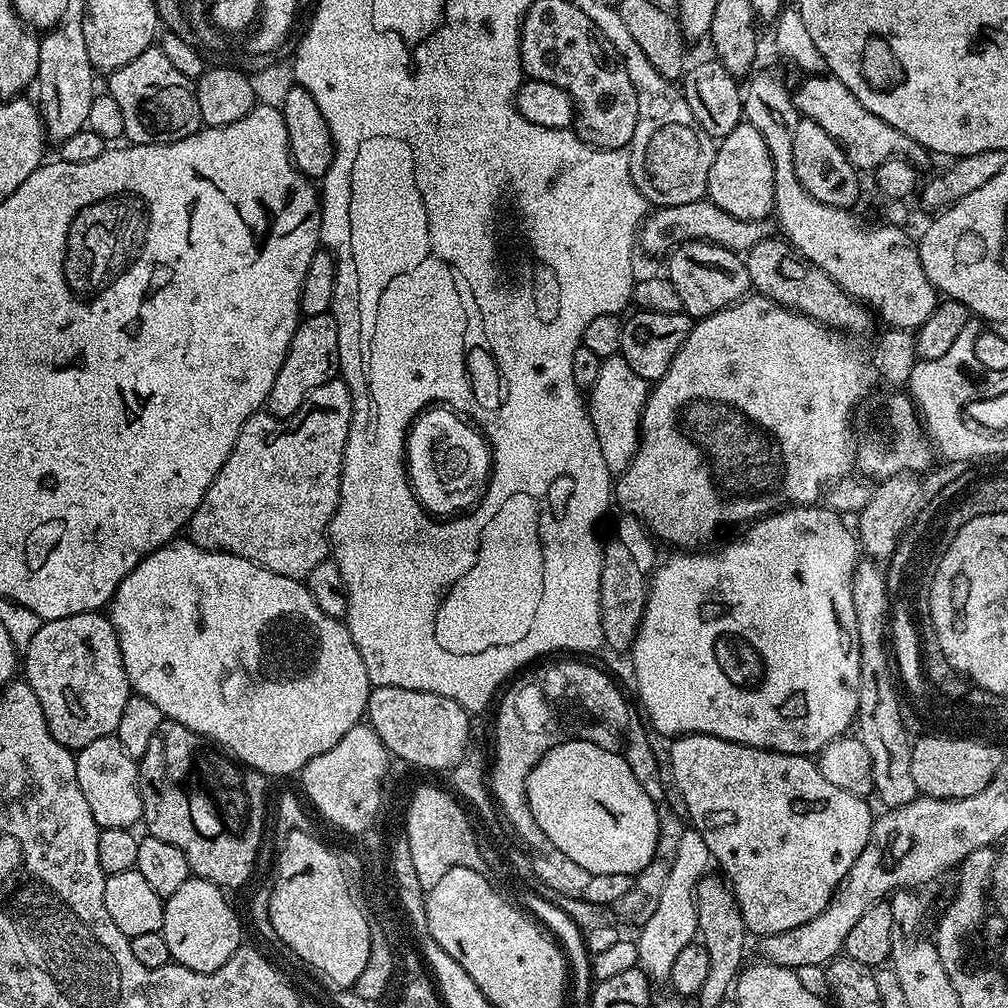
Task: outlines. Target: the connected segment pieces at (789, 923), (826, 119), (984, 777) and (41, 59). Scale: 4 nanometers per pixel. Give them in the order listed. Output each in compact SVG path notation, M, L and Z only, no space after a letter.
M690 734L689 736L677 736L669 743L670 763L674 768L674 779L678 784L678 789L682 790L682 795L686 802L688 811L687 819L691 827L695 828L698 834L702 834L702 842L712 852L712 859L718 865L719 871L730 881L732 893L736 895L738 906L742 910L744 925L753 937L769 936L778 934L782 930L794 930L794 926L802 926L810 922L810 918L818 918L822 910L832 900L840 883L844 880L844 875L858 862L858 854L862 854L862 846L872 833L874 823L874 812L868 809L868 800L863 796L855 796L838 786L833 786L822 778L820 769L815 759L806 756L795 756L785 752L771 752L765 748L755 748L746 746L738 742L730 742L726 738L714 738L710 734Z
M808 74L803 79L792 92L792 100L801 117L810 122L818 122L818 126L822 126L822 130L826 130L826 134L830 134L830 138L838 142L848 161L861 173L871 173L882 166L882 162L895 156L903 156L917 166L923 165L924 156L926 157L924 147L902 134L902 130L890 126L890 122L882 122L878 114L870 114L870 110L866 110L866 106L862 106L862 102L858 102L858 98L854 98L854 94L846 90L846 86L842 86L837 76Z
M925 740L919 747L912 746L910 771L914 774L916 791L943 800L970 798L970 794L978 794L978 790L990 786L1000 764L1006 759L1002 752L999 747L990 749L959 741Z
M65 19L40 36L34 92L40 95L38 107L45 137L53 142L70 138L70 134L78 134L78 130L88 127L90 102L98 94L97 77L90 62L90 53L86 50L84 25L79 19L72 19Z

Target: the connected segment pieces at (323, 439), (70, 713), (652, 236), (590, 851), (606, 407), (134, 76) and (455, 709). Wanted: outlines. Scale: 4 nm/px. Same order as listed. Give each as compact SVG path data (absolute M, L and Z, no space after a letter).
M337 378L318 386L318 390L310 390L310 394L302 402L299 412L294 416L289 416L286 420L280 420L267 410L261 410L253 414L242 426L238 434L238 442L234 442L234 450L230 450L230 458L218 470L210 490L206 490L206 498L194 510L194 514L188 519L186 525L187 535L200 548L209 548L211 552L229 552L238 558L246 558L274 574L282 574L286 578L294 578L303 581L318 566L318 562L329 559L330 541L328 538L328 528L332 524L332 519L336 513L336 507L340 501L340 479L342 478L342 462L344 461L344 451L346 442L350 434L350 422L352 421L352 395L348 389L348 383L342 378Z
M83 612L70 618L43 621L38 634L30 638L30 646L23 649L22 676L28 681L30 690L38 694L38 702L42 702L42 714L52 737L73 750L90 746L94 738L113 735L130 695L118 634L111 619L100 612Z
M705 198L702 200L695 200L694 202L686 202L682 206L656 208L655 211L644 217L638 233L638 244L641 249L645 248L650 255L661 255L660 257L671 252L676 245L686 243L687 240L708 240L712 244L728 248L732 252L746 254L754 246L758 246L758 242L769 239L769 237L773 235L772 228L774 232L774 224L771 219L739 220L738 218L734 218L734 214L726 214L726 210L714 206L711 200Z
M571 740L554 745L530 774L528 801L530 814L534 814L534 822L542 826L542 834L546 834L549 845L570 863L577 864L585 874L635 877L654 858L661 843L658 805L635 778L620 752L602 750L602 746L594 746L594 742Z
M617 354L601 361L598 381L588 394L588 409L602 456L613 474L625 472L639 448L640 415L644 411L647 393L647 381L634 374L623 356Z
M159 47L147 48L134 62L107 77L106 91L122 110L124 136L134 144L169 144L200 131L196 85L170 63Z
M390 686L373 687L368 693L366 720L395 759L397 756L416 768L452 770L465 759L470 713L450 698Z

